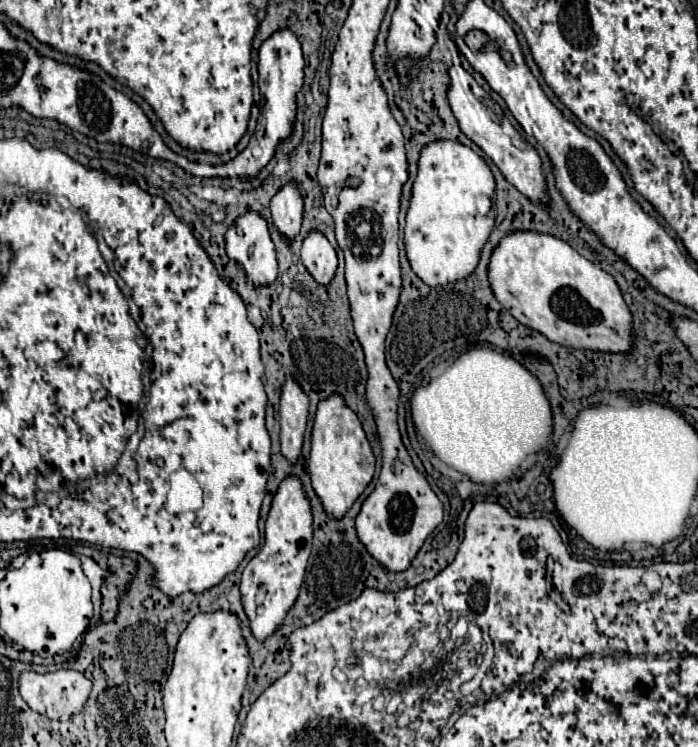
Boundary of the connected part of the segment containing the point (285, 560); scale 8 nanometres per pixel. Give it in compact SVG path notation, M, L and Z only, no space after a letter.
M287 478L281 482L271 504L265 522L265 544L261 552L245 566L239 584L241 604L249 618L251 634L261 642L273 636L283 626L289 610L297 600L307 568L307 558L311 554L311 536L311 510L301 482L297 478Z

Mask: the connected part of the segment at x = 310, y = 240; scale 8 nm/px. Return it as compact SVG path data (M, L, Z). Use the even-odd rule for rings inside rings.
M311 232L303 240L301 262L307 268L307 272L315 278L315 282L321 286L327 286L335 278L335 270L337 270L335 248L319 232Z

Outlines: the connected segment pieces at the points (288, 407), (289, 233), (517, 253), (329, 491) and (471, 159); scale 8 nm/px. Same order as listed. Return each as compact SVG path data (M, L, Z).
M287 382L281 394L281 410L279 410L281 434L279 438L281 438L281 454L291 464L297 464L301 456L303 434L307 426L307 408L309 408L309 398L301 394L301 386L297 386L297 382Z
M287 184L271 200L273 224L277 232L287 240L287 244L291 244L301 230L301 214L303 214L301 194L295 184Z
M517 232L505 236L489 262L489 284L513 318L555 344L573 350L635 352L633 316L613 276L555 236Z
M329 398L329 402L319 402L311 440L313 448L307 464L311 486L319 496L325 514L333 520L341 520L373 478L375 472L373 452L369 448L357 414L345 408L341 398Z
M437 140L427 144L421 150L419 174L413 184L413 198L405 224L405 250L413 272L431 288L445 286L473 274L479 266L481 250L495 228L495 216L495 178L485 160L459 142Z

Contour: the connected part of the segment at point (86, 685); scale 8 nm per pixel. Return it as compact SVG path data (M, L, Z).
M57 670L49 674L37 674L37 672L23 672L19 678L19 692L23 700L39 714L51 718L51 720L67 720L71 714L79 712L89 696L91 680L87 680L81 672L75 670Z

